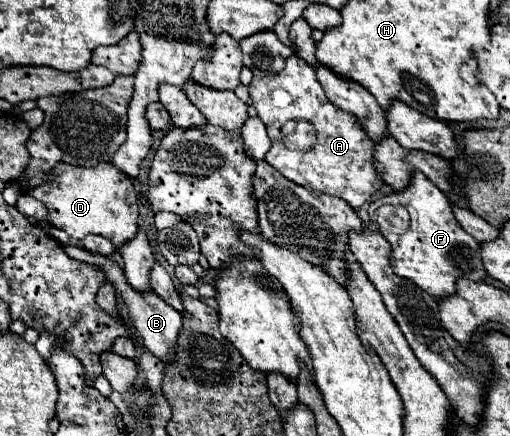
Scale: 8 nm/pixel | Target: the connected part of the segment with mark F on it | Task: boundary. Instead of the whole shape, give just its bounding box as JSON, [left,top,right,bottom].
[369,172,487,296]

